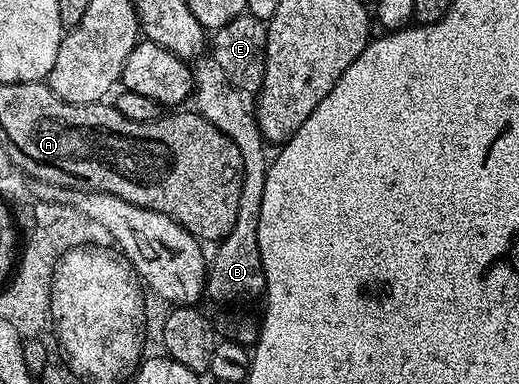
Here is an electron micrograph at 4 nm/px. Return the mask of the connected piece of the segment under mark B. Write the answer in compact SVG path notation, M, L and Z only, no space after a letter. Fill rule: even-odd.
M218 81L201 82L197 86L194 107L202 117L236 143L244 162L244 182L240 191L236 224L229 235L215 246L216 253L214 257L211 256L207 270L206 295L208 299L210 297L218 303L244 303L256 298L259 300L266 292L266 272L260 259L258 229L264 182L270 161L268 153L266 157L266 140L259 130L257 114L251 104L249 107L247 96L233 85Z

